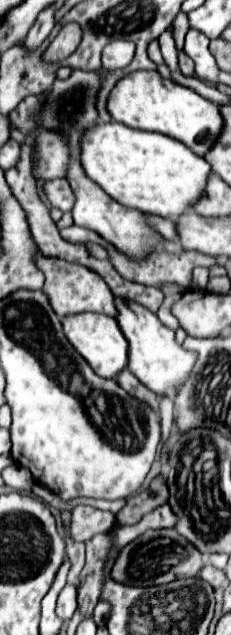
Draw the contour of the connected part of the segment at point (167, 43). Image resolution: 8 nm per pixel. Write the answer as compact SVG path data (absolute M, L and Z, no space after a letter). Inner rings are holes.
M166 30L166 32L158 38L158 42L160 42L160 50L162 50L164 62L170 66L172 72L176 72L176 70L178 70L178 66L176 66L176 60L178 60L176 54L178 54L178 50L176 50L176 44L174 44L172 34Z

